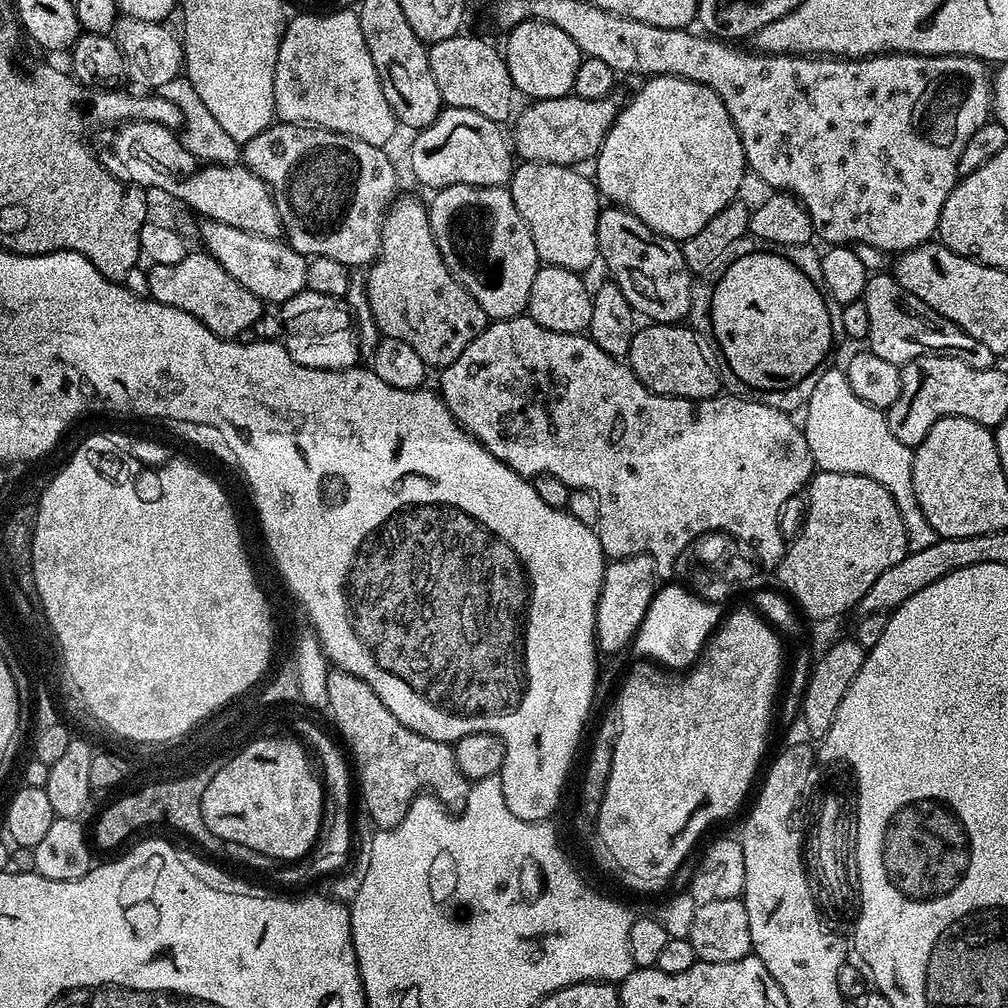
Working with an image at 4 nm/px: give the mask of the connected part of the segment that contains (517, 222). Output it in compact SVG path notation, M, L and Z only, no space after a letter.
M459 184L458 186L435 189L433 196L436 197L430 202L427 201L426 204L428 217L430 218L430 230L434 230L434 242L438 242L438 250L442 254L442 258L446 262L446 266L453 278L476 299L478 306L482 306L482 310L487 314L489 321L513 320L515 316L525 315L530 302L530 286L534 286L534 278L542 266L542 261L538 250L534 250L534 238L530 238L530 226L526 226L522 214L518 214L518 206L514 206L514 198L511 191L507 187L495 188L494 186L466 186L465 184Z

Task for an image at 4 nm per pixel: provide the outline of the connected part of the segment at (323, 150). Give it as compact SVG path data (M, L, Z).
M273 123L266 130L262 130L262 134L250 138L242 146L243 163L255 176L262 178L262 182L266 182L266 186L272 191L272 197L280 215L280 227L286 237L286 243L294 250L298 250L298 254L302 254L305 258L314 256L334 258L334 262L342 262L349 270L356 270L356 268L360 267L363 269L365 266L371 265L376 255L380 253L380 225L384 223L384 213L392 207L398 196L398 193L396 193L396 168L392 165L392 160L386 153L388 152L383 147L375 148L375 146L367 142L360 141L358 137L331 132L329 129L315 127L306 123Z

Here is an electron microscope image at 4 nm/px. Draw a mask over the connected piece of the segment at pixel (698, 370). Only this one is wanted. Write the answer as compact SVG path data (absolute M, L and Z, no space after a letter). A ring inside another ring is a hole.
M655 322L641 327L632 335L626 363L632 373L651 392L660 396L681 396L683 400L710 400L721 391L720 376L704 353L700 340L692 328L680 328L679 323L658 324Z

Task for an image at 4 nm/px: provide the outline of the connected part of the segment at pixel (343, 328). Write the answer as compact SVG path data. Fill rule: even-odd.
M305 289L281 305L280 312L284 332L282 343L294 362L308 369L348 369L359 363L355 321L343 299Z

